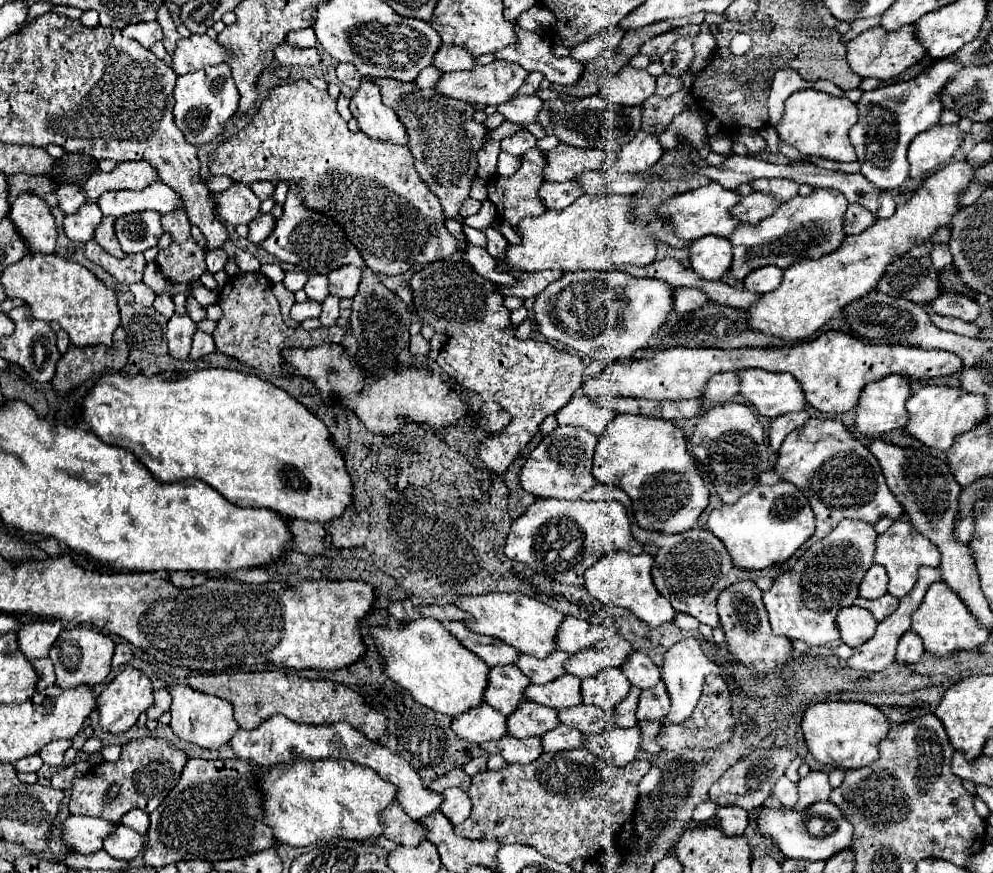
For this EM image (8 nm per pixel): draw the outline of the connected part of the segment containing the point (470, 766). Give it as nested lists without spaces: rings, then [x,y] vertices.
[[[479,757],[479,759],[473,759],[469,761],[465,767],[463,767],[469,775],[477,775],[477,773],[483,773],[487,771],[487,757]]]

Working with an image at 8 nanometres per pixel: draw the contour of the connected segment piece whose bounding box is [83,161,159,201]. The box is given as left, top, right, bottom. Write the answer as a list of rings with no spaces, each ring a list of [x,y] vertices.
[[[123,161],[111,173],[95,173],[85,181],[83,189],[89,201],[97,201],[105,191],[131,189],[141,191],[153,181],[157,181],[157,171],[147,161]]]

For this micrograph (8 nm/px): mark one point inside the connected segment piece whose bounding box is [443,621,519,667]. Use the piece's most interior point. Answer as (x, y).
(493, 652)

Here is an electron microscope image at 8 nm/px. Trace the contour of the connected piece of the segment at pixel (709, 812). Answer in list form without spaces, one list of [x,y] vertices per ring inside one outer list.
[[[705,801],[705,803],[697,805],[697,809],[693,811],[693,821],[705,823],[705,821],[709,821],[713,815],[715,815],[715,805],[713,805],[711,801]]]

